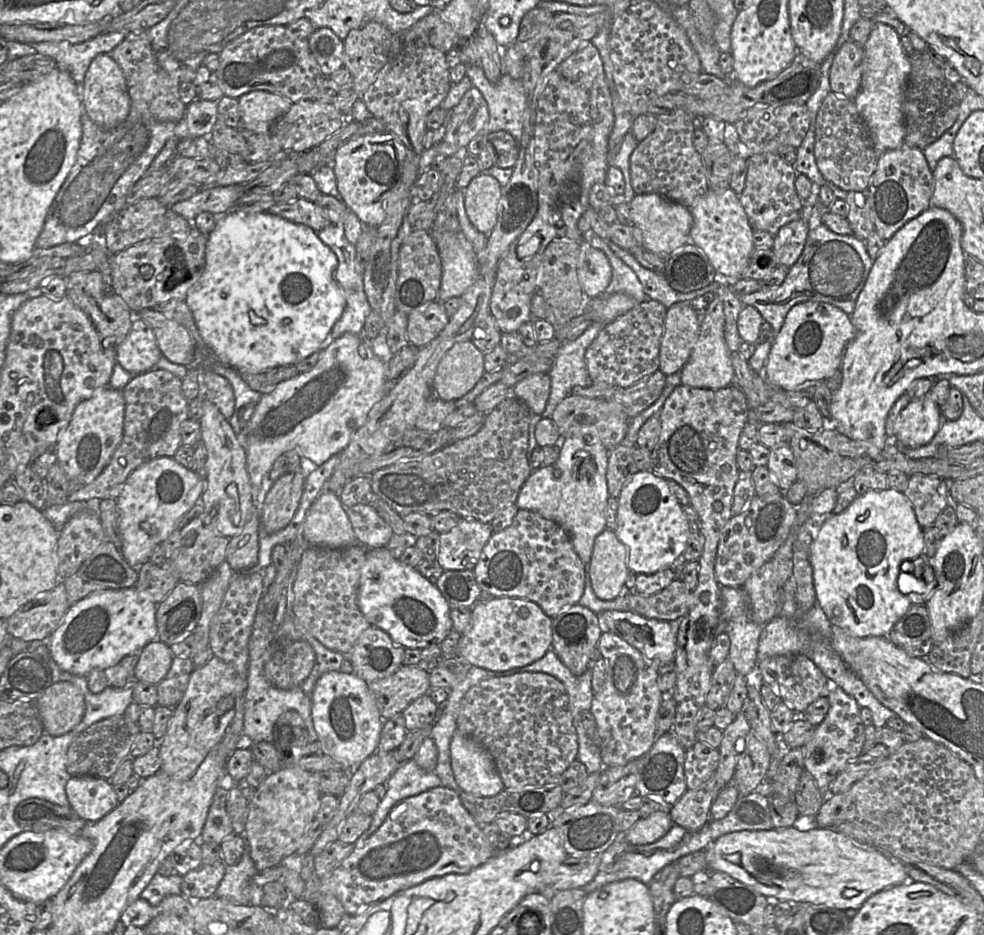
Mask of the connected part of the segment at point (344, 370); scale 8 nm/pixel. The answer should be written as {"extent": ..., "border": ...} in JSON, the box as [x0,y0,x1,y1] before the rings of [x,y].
{"extent":[237,330,387,519],"border":[[[363,330],[361,335],[347,332],[323,350],[310,371],[282,381],[272,391],[262,394],[250,421],[237,436],[247,455],[253,506],[260,512],[260,519],[262,504],[259,503],[259,493],[263,480],[269,477],[275,460],[284,452],[296,450],[300,457],[320,466],[333,455],[342,452],[354,433],[366,423],[372,408],[386,395],[386,365],[387,363],[376,356],[372,348],[365,343]]]}

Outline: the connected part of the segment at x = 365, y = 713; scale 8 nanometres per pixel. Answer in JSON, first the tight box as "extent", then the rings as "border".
{"extent":[310,672,384,774],"border":[[[326,672],[318,678],[310,699],[313,725],[322,747],[328,751],[329,755],[343,764],[344,770],[352,770],[352,774],[354,774],[359,765],[377,750],[384,721],[368,684],[354,673]]]}

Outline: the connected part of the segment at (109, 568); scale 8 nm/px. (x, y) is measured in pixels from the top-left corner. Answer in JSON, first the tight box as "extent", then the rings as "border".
{"extent":[63,540,138,605],"border":[[[105,540],[78,571],[63,580],[69,605],[106,589],[135,587],[138,569],[131,567],[117,547]]]}

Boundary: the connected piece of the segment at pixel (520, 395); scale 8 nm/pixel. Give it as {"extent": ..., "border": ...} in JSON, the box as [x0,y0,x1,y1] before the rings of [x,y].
{"extent":[513,373,551,414],"border":[[[547,373],[530,375],[513,388],[513,396],[518,398],[533,414],[541,414],[550,395],[551,380]]]}

